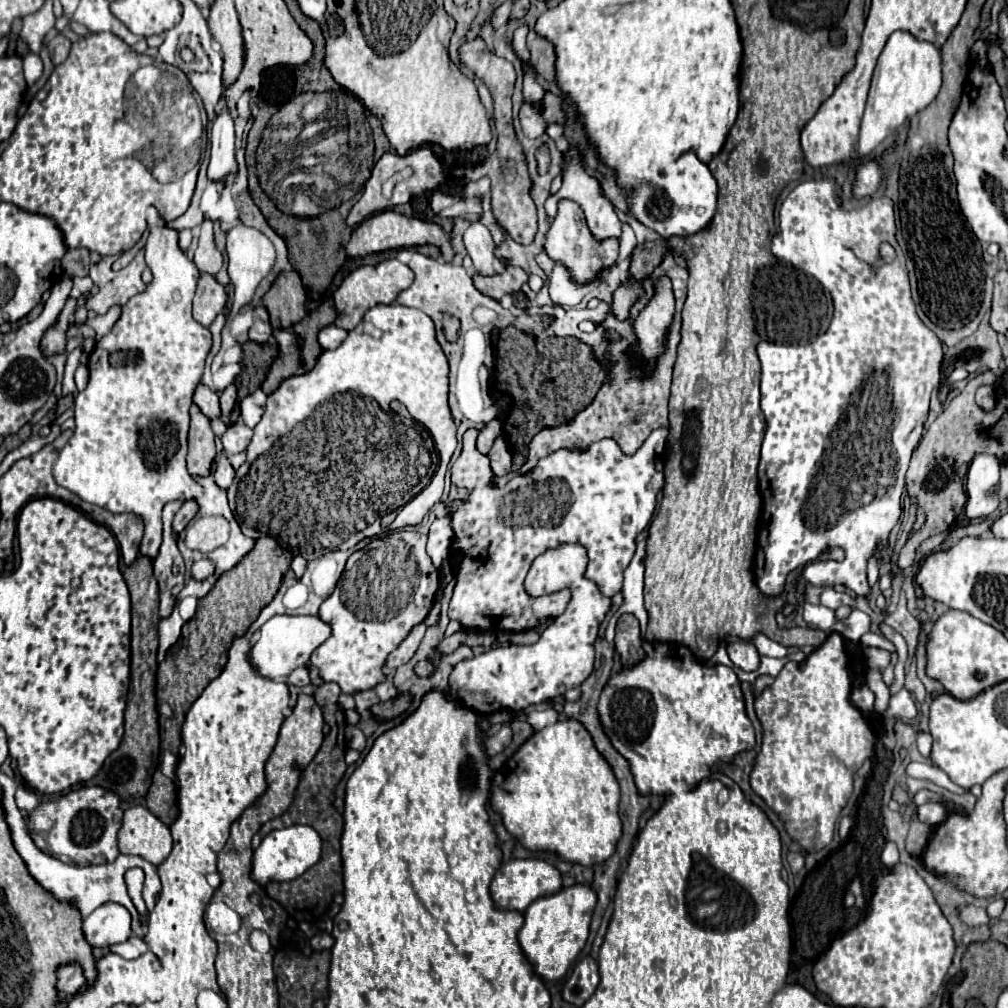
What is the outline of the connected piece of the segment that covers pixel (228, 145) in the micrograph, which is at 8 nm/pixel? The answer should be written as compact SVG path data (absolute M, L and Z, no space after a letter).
M223 111L211 127L211 161L207 169L209 181L227 181L237 177L235 131L229 111Z

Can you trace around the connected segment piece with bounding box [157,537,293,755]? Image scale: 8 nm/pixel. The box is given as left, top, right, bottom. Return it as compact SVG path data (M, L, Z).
M261 537L255 543L255 549L245 555L241 565L233 567L229 573L223 573L217 585L209 591L209 597L203 597L197 605L197 615L187 623L189 639L183 649L167 653L165 661L157 671L157 695L169 695L167 701L173 709L169 721L161 721L161 745L163 751L179 755L181 745L181 725L187 709L203 693L205 685L221 675L227 663L227 651L235 637L245 635L249 625L259 617L259 611L269 605L279 591L283 575L289 571L293 555L283 549L273 537Z

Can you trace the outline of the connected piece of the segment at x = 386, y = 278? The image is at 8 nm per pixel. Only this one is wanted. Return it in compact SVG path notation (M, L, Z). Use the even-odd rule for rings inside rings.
M397 259L381 261L381 263L375 265L375 267L369 267L369 265L367 265L367 267L355 269L351 275L347 275L347 277L343 279L341 287L339 287L339 289L335 291L335 295L333 295L335 307L337 307L337 321L335 321L335 325L341 327L341 329L345 329L345 331L355 329L355 327L359 325L359 321L363 319L363 315L365 315L371 307L375 307L375 305L379 305L379 303L383 303L383 305L393 303L393 301L397 299L397 295L399 295L403 289L407 289L411 283L413 283L413 271L411 271L407 265L403 265L401 261L397 261Z

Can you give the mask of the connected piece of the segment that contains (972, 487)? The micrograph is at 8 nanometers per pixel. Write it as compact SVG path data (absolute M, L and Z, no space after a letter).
M977 455L965 479L965 515L967 517L987 517L999 505L999 495L991 493L991 487L999 483L999 465L1001 461L995 455Z

